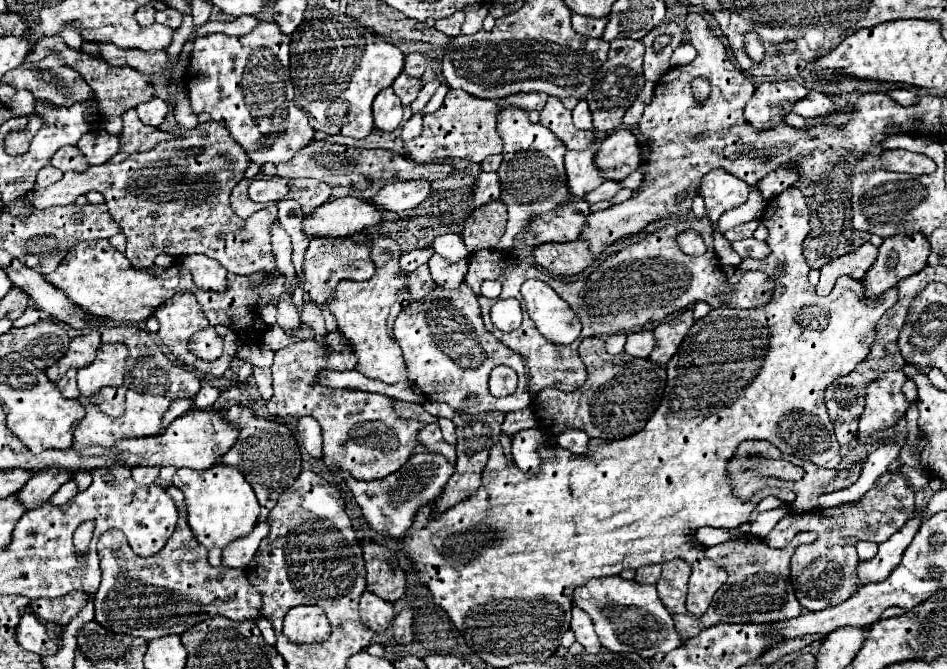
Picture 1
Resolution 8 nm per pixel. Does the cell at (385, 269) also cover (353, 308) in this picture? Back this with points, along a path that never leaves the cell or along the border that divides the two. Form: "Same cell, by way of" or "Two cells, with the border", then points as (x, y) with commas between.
Same cell, by way of (368, 304)

